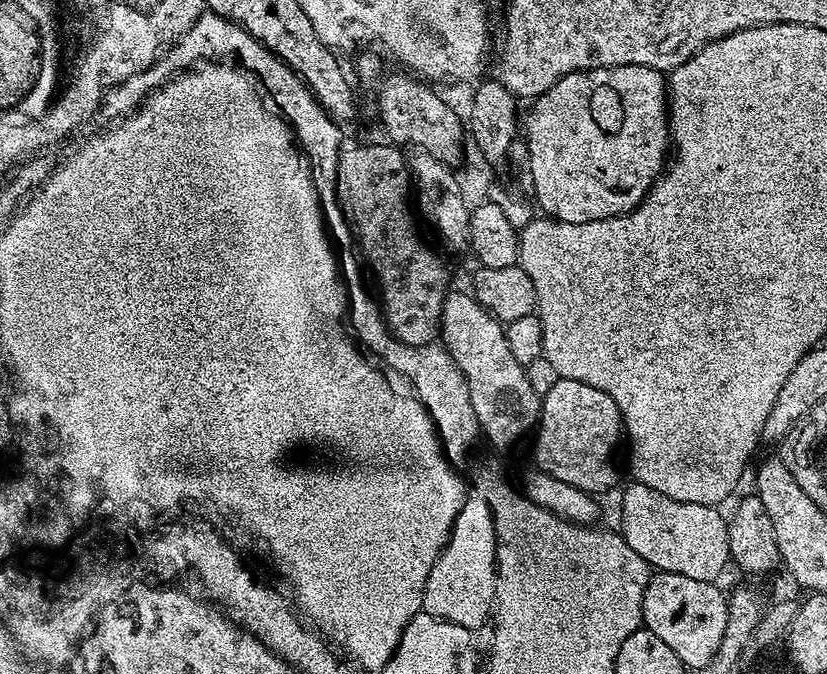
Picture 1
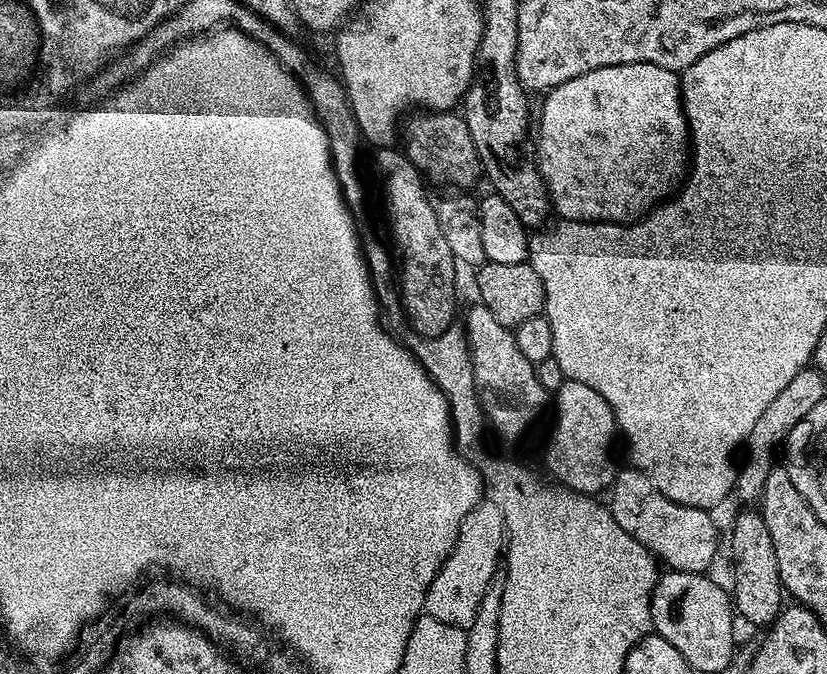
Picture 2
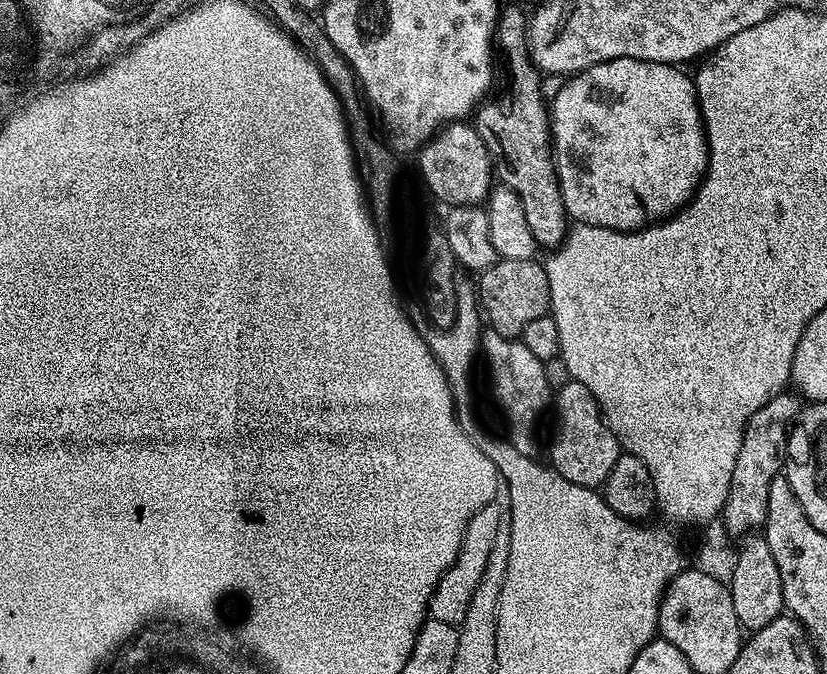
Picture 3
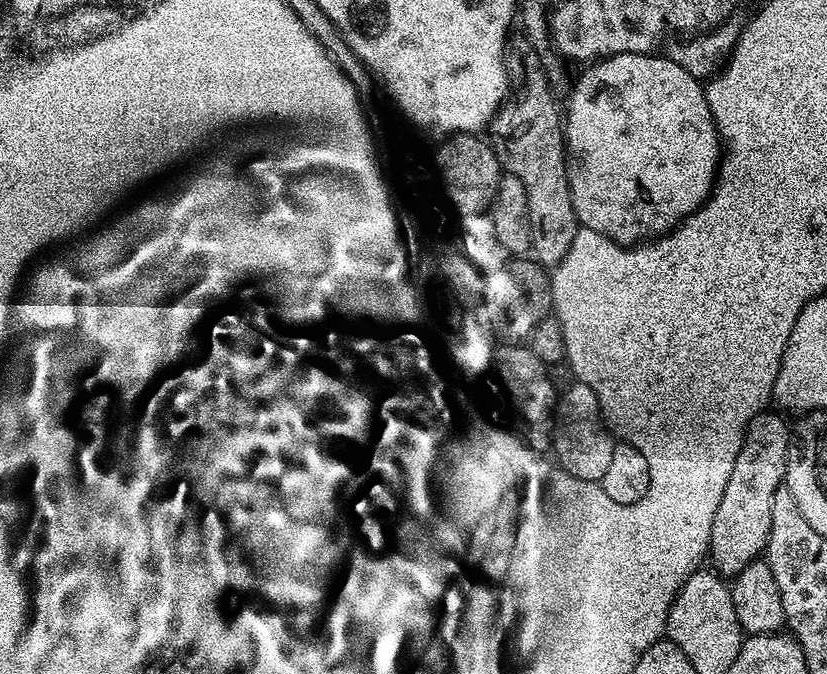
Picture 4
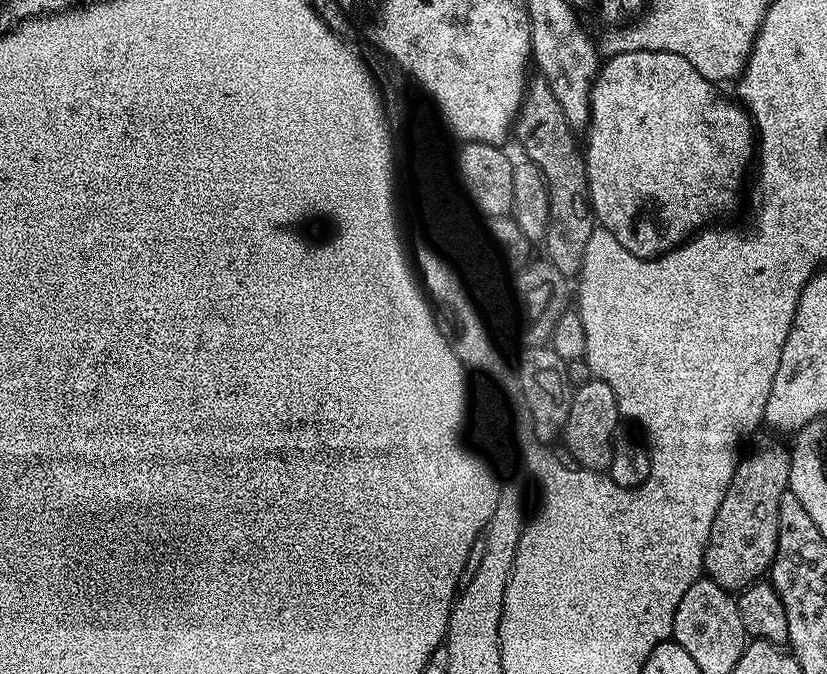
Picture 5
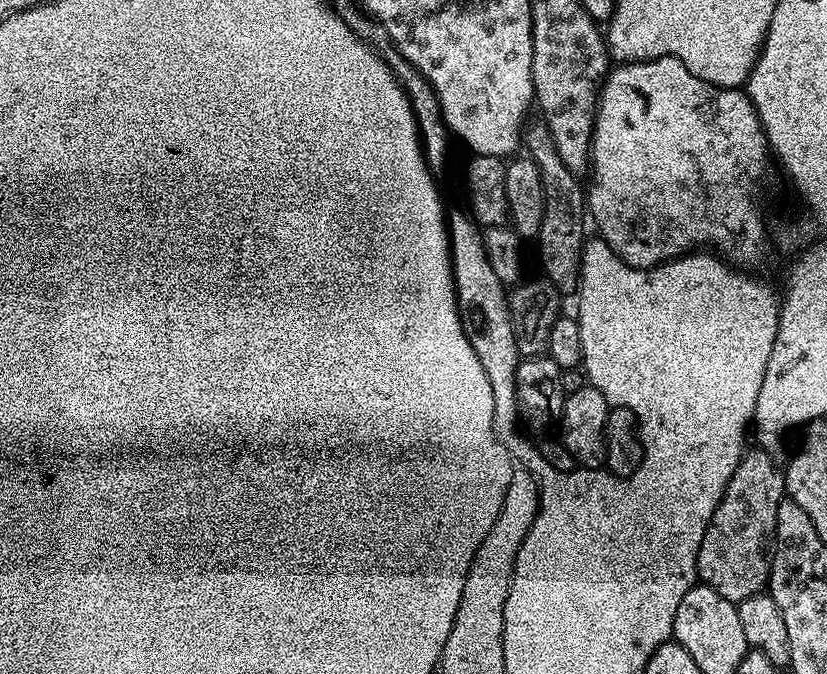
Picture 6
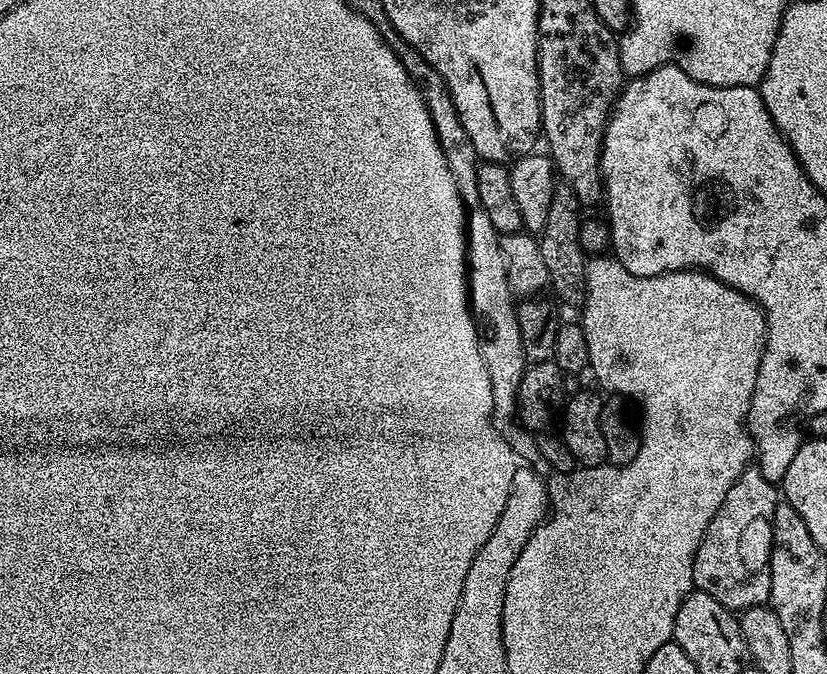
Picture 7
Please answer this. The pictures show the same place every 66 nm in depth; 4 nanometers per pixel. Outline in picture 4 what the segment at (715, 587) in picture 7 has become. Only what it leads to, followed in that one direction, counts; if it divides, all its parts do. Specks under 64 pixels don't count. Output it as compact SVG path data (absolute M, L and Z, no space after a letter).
M765 410L748 423L744 441L740 447L738 458L734 462L734 470L730 470L730 482L726 482L726 494L722 494L722 502L718 502L718 510L714 514L714 526L710 530L708 556L711 567L721 577L734 578L750 562L761 559L765 555L770 534L770 509L774 503L774 494L785 483L788 474L788 445L790 443L790 424L779 416L779 411Z

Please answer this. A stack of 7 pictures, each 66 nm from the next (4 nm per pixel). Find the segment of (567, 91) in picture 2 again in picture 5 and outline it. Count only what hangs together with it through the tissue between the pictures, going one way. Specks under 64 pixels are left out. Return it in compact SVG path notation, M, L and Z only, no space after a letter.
M627 52L626 54L618 54L617 56L609 56L601 63L596 79L592 82L592 93L590 95L590 111L588 114L588 122L586 125L586 133L588 132L588 145L582 148L582 176L586 181L586 204L590 209L594 220L597 220L606 231L609 232L611 243L615 247L628 252L631 256L636 256L639 260L650 260L653 256L660 256L663 252L668 252L672 248L684 243L693 234L701 231L705 227L704 224L711 216L720 216L723 212L728 212L736 204L736 199L740 196L740 183L744 180L744 171L749 171L750 165L754 160L754 126L747 118L747 115L739 108L735 108L732 104L727 104L724 100L716 100L716 92L713 85L706 78L702 78L702 74L698 74L694 70L694 66L690 66L690 62L686 62L686 58L682 58L678 54L670 54L669 52Z

